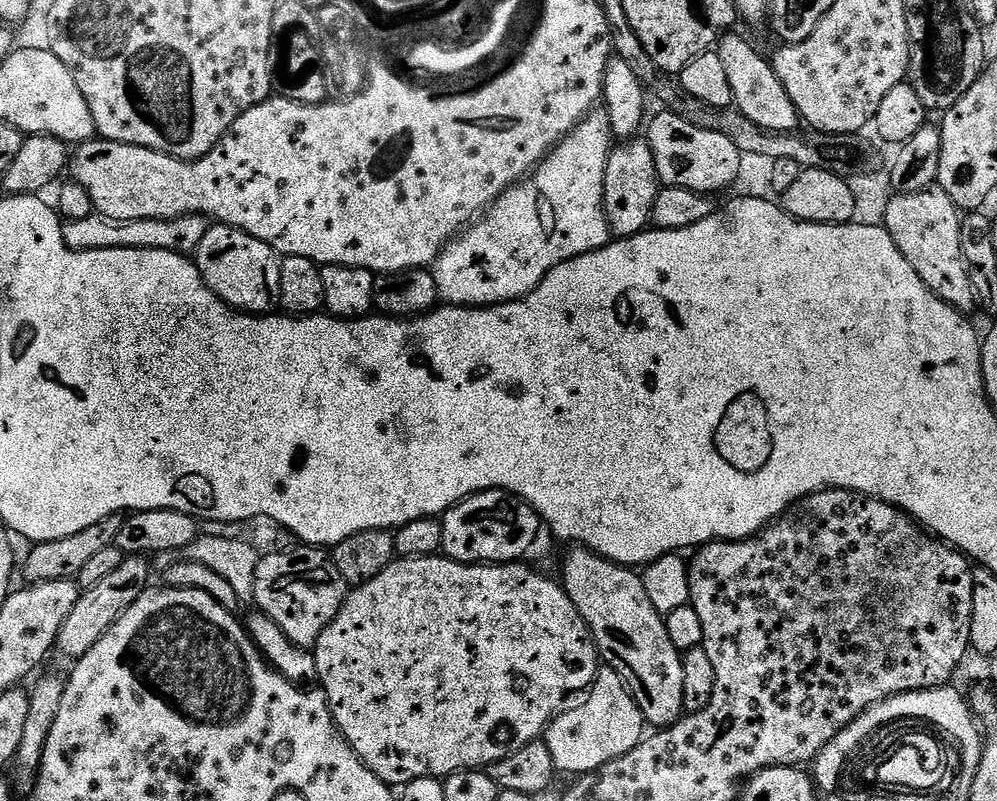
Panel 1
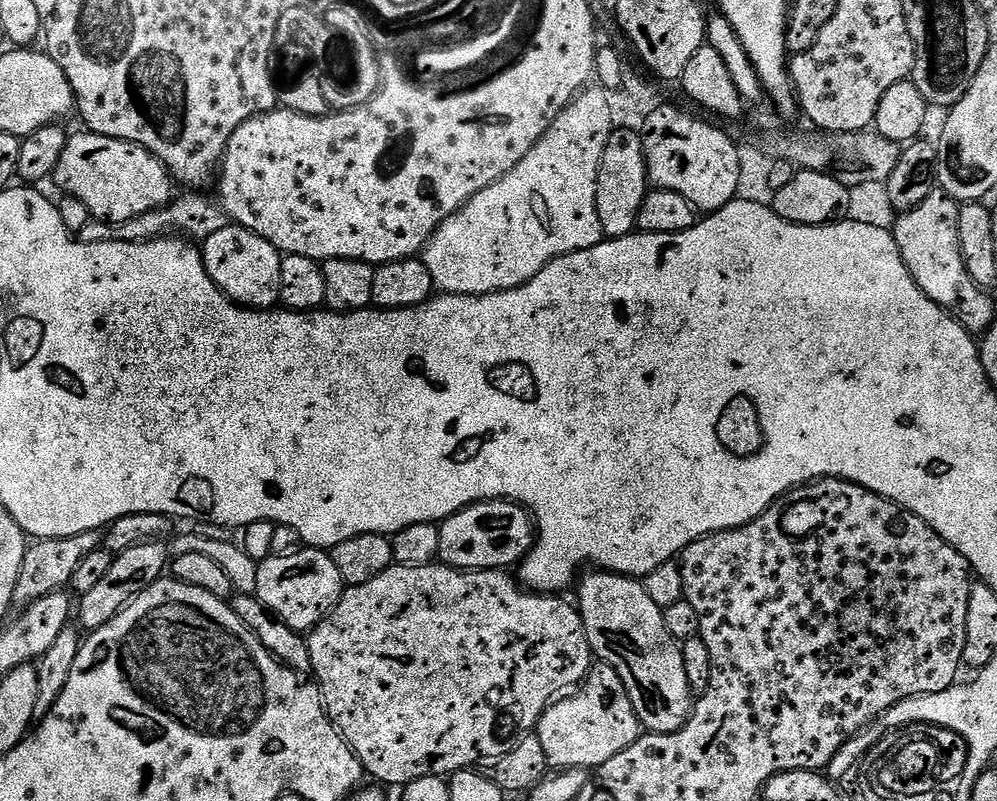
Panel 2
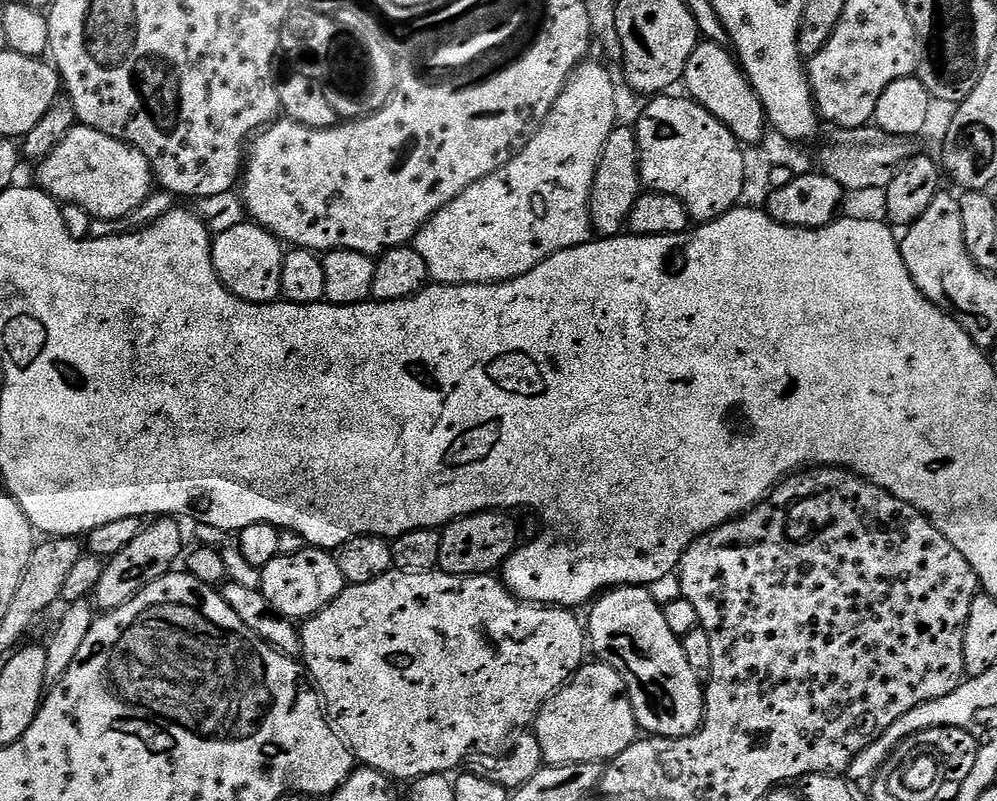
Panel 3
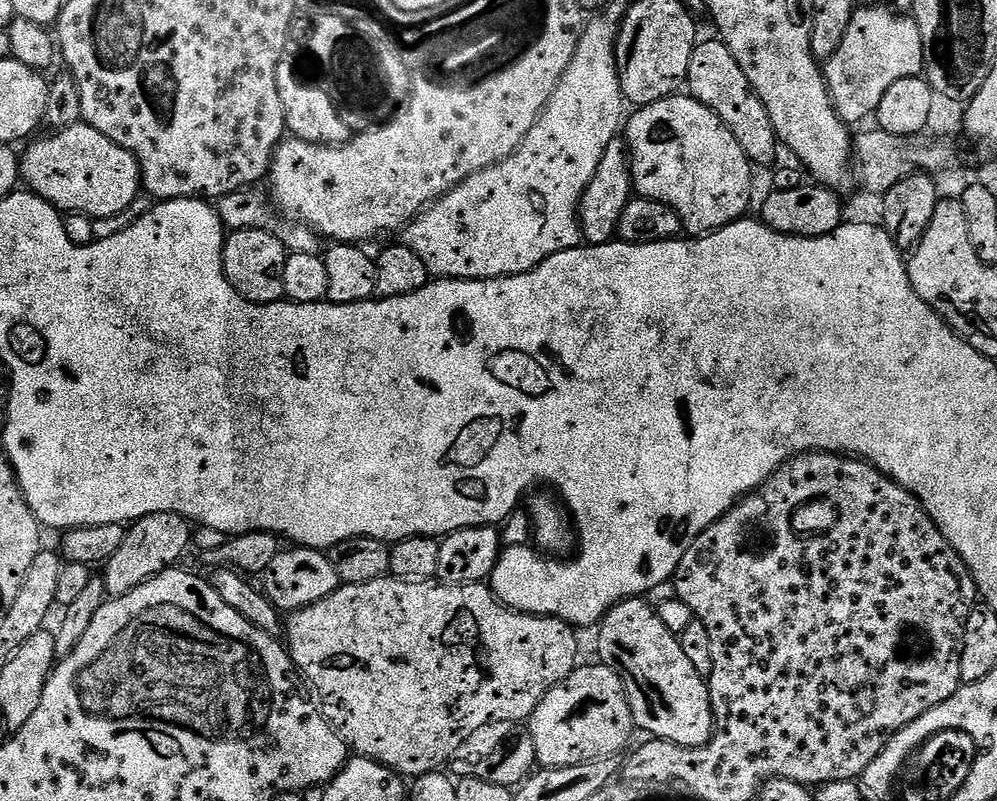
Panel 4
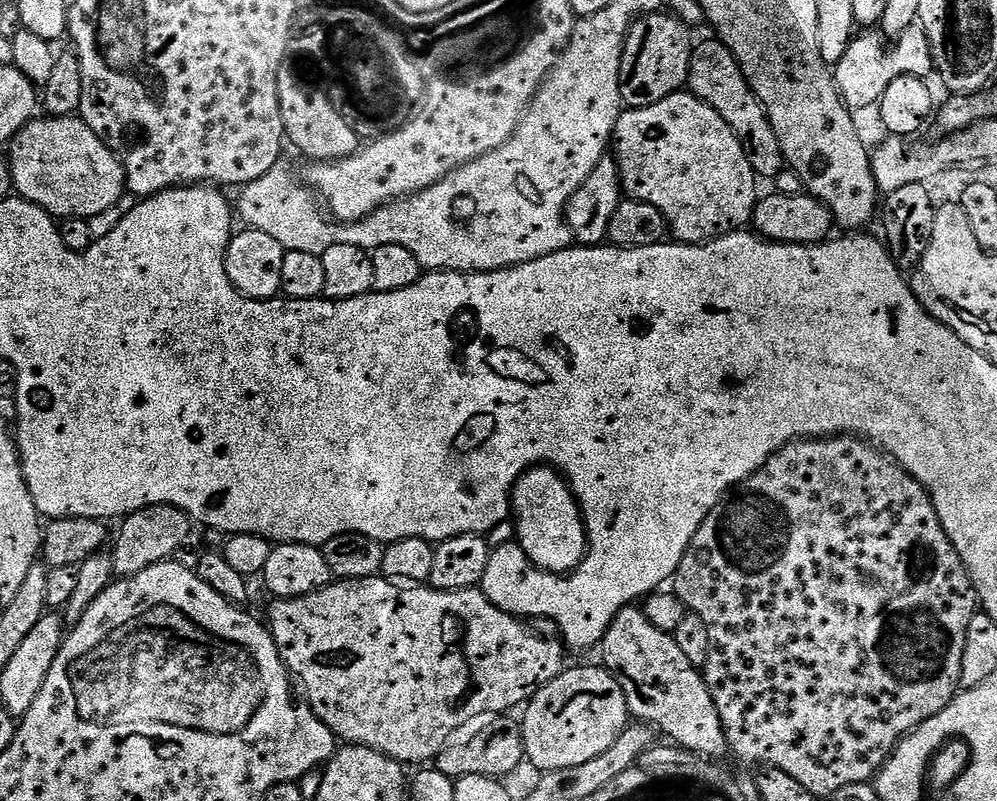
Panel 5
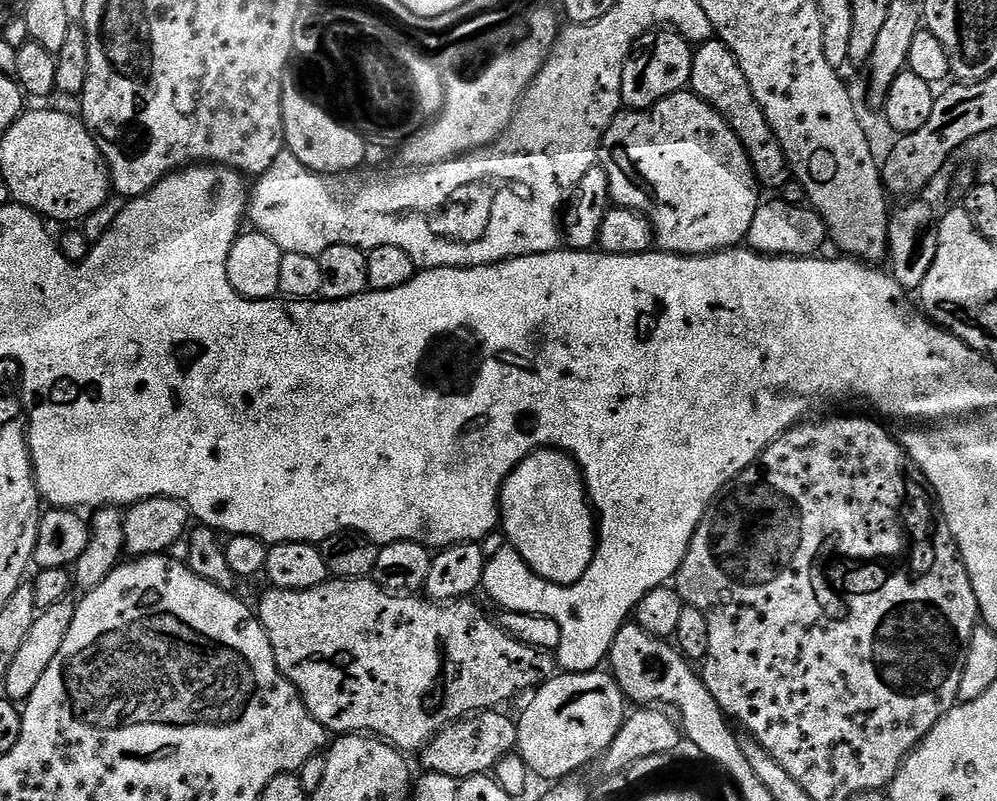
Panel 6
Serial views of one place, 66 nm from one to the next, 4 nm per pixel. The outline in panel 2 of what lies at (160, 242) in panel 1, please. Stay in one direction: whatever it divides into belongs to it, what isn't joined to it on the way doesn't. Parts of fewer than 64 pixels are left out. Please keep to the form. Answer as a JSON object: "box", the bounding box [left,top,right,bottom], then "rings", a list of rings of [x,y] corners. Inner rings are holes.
{"box":[78,194,230,244],"rings":[[[188,194],[192,196],[177,195],[171,204],[165,204],[163,208],[146,210],[146,214],[138,214],[138,218],[130,218],[125,222],[128,228],[122,228],[119,224],[106,224],[93,222],[87,224],[78,233],[78,238],[87,244],[97,244],[107,240],[118,242],[138,242],[139,240],[157,240],[159,236],[171,236],[179,234],[193,242],[203,242],[210,238],[210,234],[218,234],[218,230],[229,227],[230,221],[227,212],[220,207],[215,199],[204,194]]]}

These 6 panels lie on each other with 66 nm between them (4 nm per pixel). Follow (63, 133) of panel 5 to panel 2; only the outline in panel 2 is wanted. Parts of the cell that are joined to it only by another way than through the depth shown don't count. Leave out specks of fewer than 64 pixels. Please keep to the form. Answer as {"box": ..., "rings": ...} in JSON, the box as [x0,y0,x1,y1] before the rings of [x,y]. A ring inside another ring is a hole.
{"box":[54,130,174,224],"rings":[[[80,130],[80,133],[69,135],[66,150],[62,150],[62,158],[58,158],[58,166],[54,173],[54,181],[65,196],[76,196],[78,202],[86,202],[86,210],[90,210],[93,221],[106,224],[125,223],[130,218],[138,218],[138,214],[146,214],[146,210],[163,208],[174,199],[174,181],[172,173],[156,156],[151,156],[145,148],[131,144],[118,138],[100,136],[97,132]]]}

